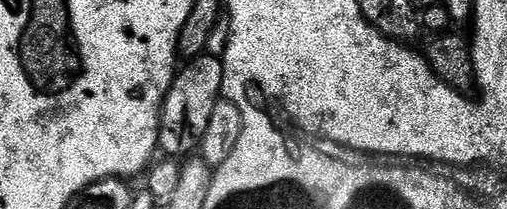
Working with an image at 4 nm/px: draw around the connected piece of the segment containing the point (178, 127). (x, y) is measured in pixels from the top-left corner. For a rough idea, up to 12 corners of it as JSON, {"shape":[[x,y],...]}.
{"shape":[[221,57],[177,71],[162,104],[158,145],[195,153],[222,98]]}

